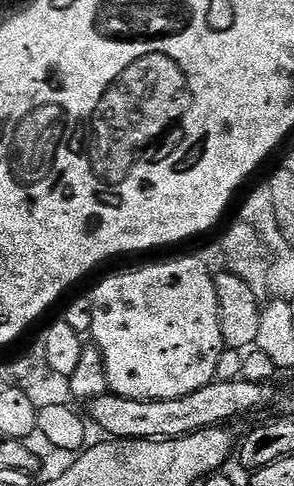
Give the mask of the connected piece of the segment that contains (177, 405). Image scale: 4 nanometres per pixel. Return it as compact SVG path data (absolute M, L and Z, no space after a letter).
M218 379L204 385L204 389L196 389L196 393L188 393L188 397L172 401L136 401L107 393L89 400L89 418L94 418L99 429L107 431L105 434L115 439L179 439L209 427L227 424L228 419L236 419L241 414L264 406L274 395L272 387L269 382Z

